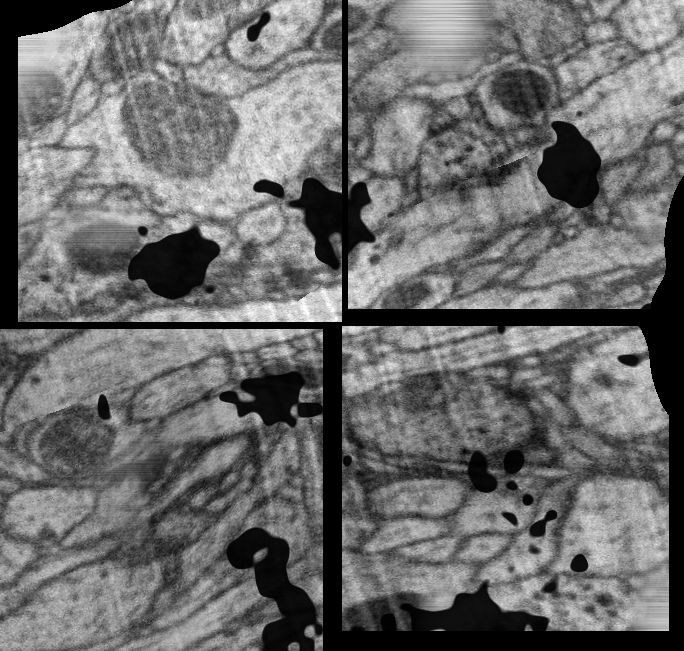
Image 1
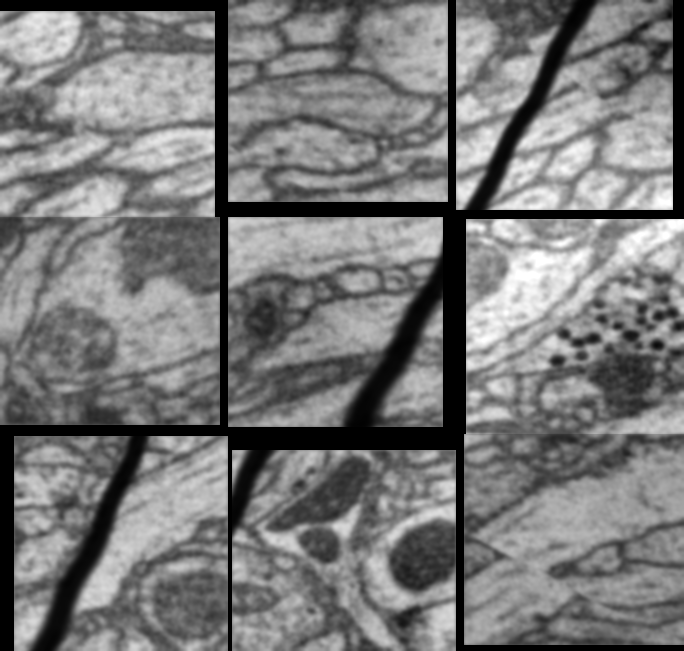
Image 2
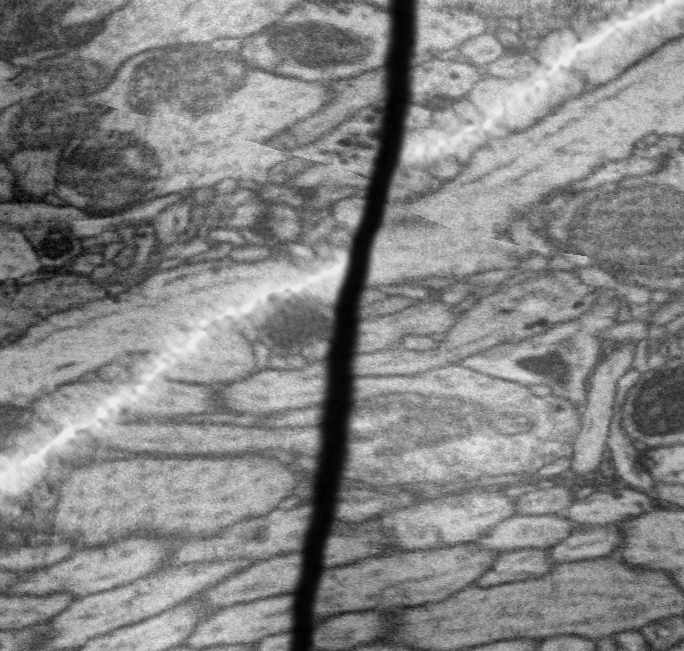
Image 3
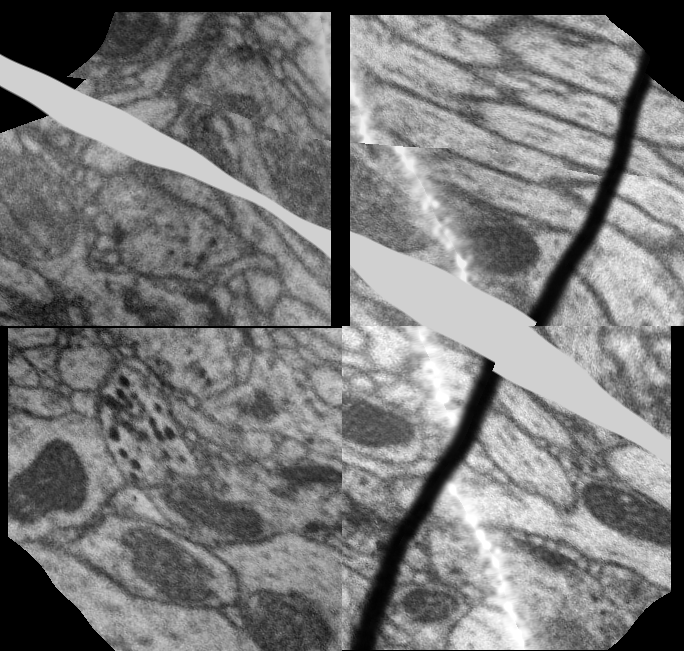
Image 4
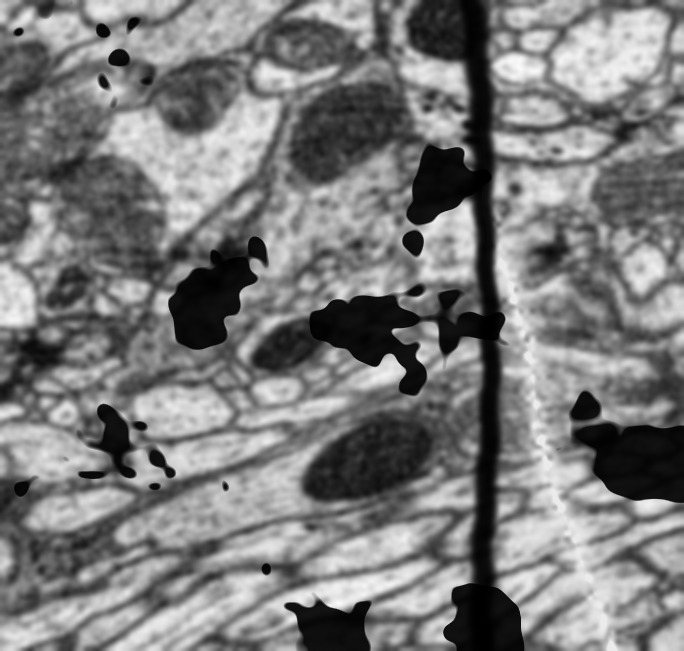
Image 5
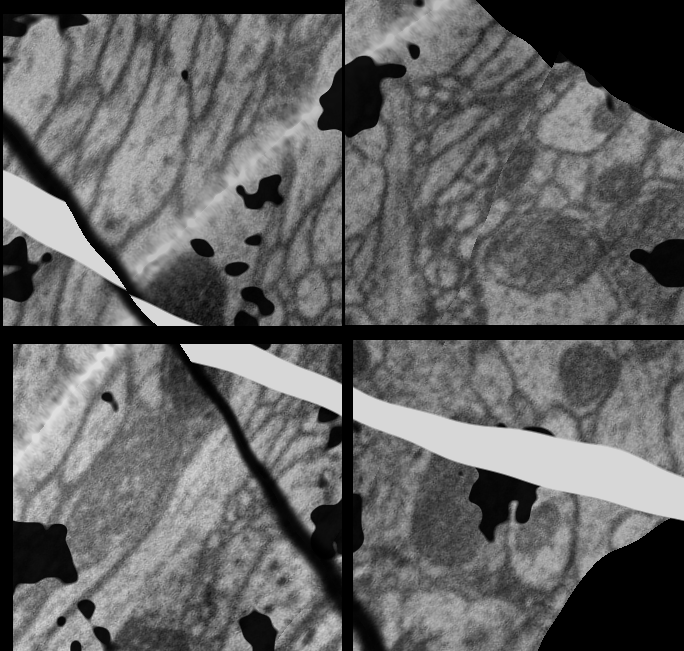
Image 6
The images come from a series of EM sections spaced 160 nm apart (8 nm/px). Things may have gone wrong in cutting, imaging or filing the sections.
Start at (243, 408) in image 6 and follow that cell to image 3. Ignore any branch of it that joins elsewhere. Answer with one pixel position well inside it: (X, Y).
(383, 333)

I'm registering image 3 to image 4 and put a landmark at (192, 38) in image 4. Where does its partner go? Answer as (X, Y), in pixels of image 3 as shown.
(630, 431)

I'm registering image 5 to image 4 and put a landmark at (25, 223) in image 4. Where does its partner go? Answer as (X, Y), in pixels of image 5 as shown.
(638, 186)

